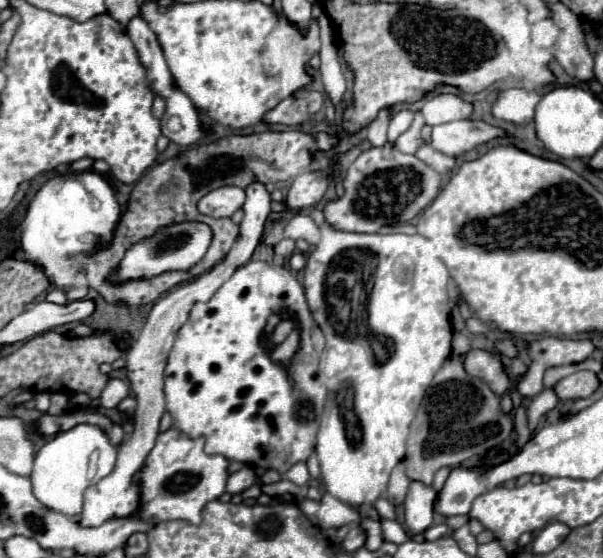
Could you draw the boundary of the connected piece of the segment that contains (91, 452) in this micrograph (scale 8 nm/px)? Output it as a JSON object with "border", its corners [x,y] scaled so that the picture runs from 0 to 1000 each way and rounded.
{"border":[[[138,758],[108,776],[98,776],[88,790],[75,794],[58,815],[51,844],[55,887],[88,916],[98,916],[114,927],[131,923],[138,909],[138,880],[184,848],[184,837],[191,833],[191,808],[194,801],[184,797],[174,772],[158,762]]]}

